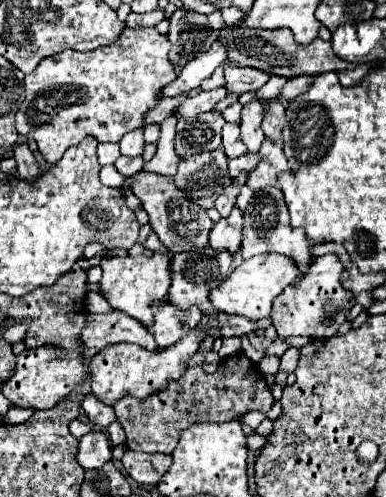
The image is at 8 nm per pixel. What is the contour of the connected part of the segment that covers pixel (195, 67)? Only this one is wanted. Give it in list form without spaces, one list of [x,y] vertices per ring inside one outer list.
[[[216,41],[216,43],[210,47],[210,51],[206,51],[204,55],[198,55],[198,57],[190,59],[190,61],[184,65],[182,73],[178,75],[178,79],[176,79],[172,85],[164,87],[162,97],[174,97],[174,95],[192,91],[194,87],[200,87],[200,83],[202,83],[204,79],[208,79],[208,77],[214,73],[214,69],[224,63],[224,59],[226,59],[226,51],[224,51],[224,49],[220,47],[220,43]]]

